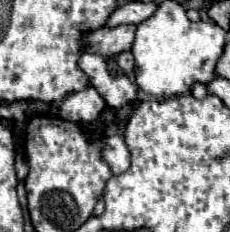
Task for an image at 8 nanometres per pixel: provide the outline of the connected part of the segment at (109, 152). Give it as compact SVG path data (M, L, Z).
M108 136L102 146L102 160L110 166L112 174L122 174L130 168L130 152L124 136Z

